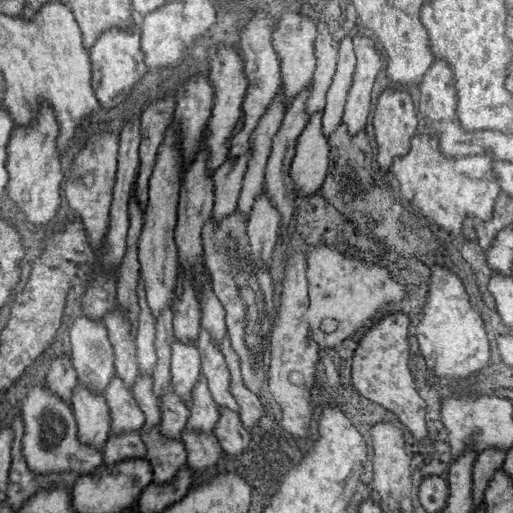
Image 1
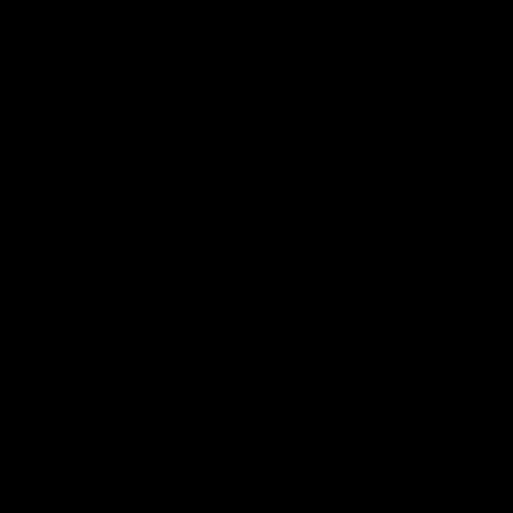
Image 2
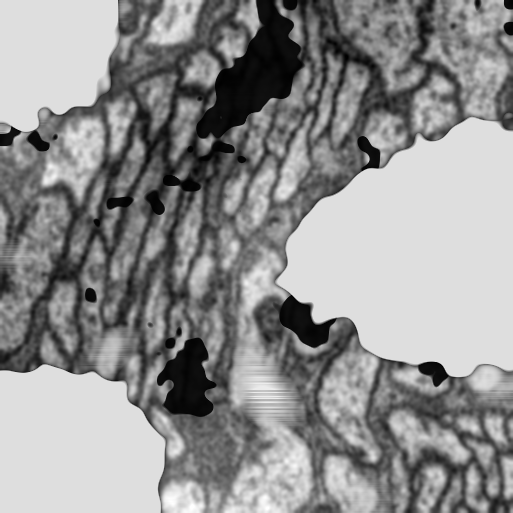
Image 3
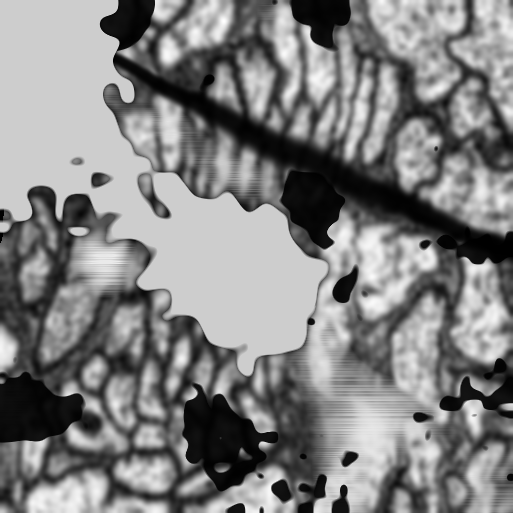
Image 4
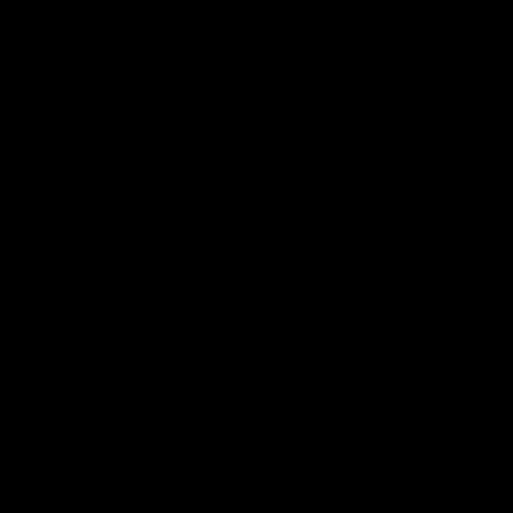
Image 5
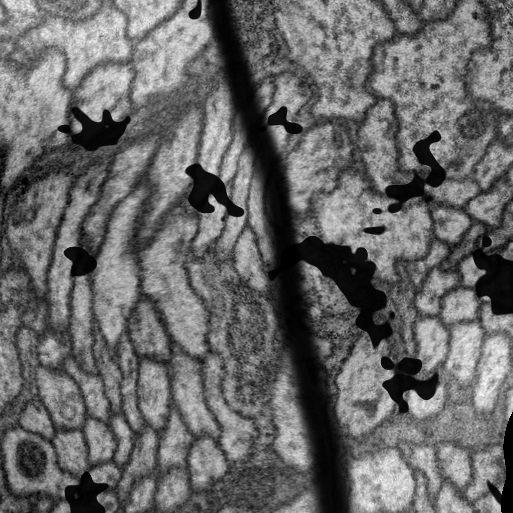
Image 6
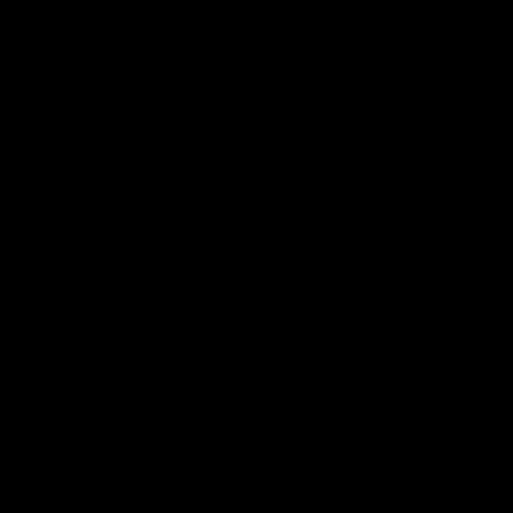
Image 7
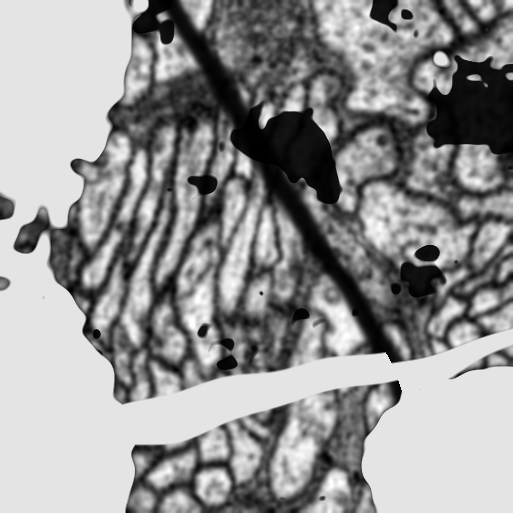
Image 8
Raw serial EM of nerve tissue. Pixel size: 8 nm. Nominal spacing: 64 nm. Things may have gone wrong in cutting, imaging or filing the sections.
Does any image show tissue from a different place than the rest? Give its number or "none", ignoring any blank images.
none

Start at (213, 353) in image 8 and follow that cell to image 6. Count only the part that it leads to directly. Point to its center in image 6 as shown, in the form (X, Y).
(166, 254)

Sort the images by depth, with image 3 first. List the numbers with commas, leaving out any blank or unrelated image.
3, 4, 1, 6, 8

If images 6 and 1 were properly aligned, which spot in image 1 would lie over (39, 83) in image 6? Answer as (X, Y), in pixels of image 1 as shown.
(60, 47)

